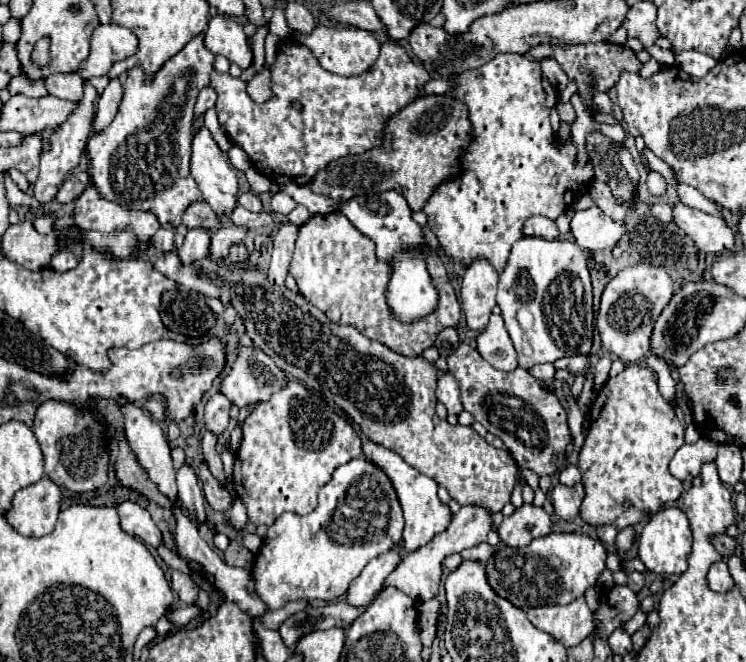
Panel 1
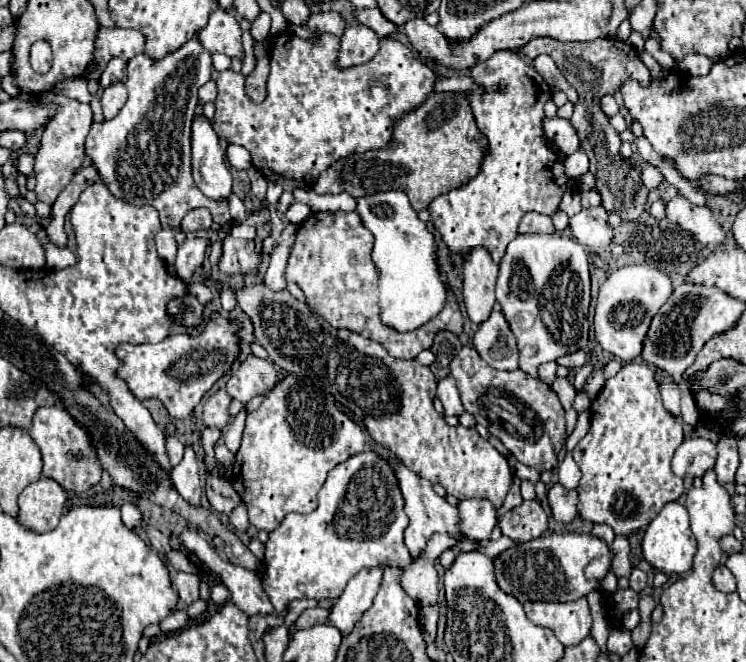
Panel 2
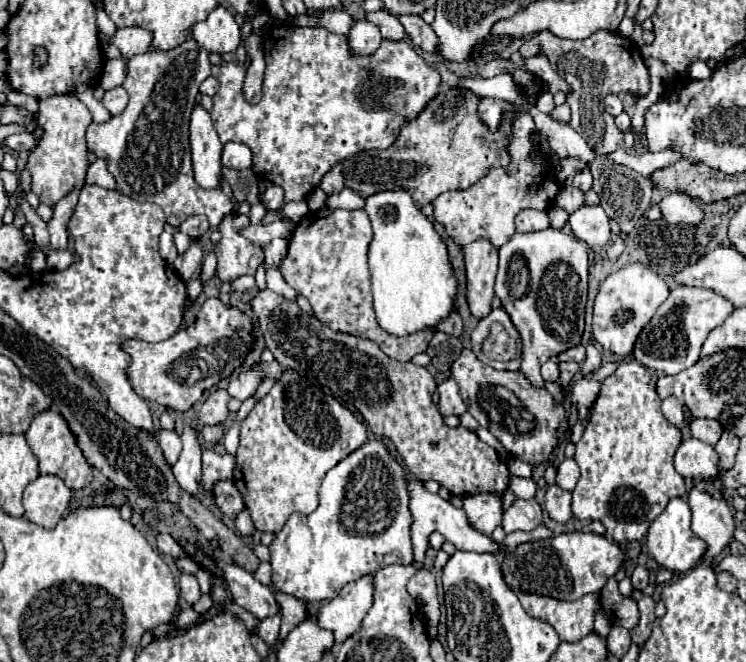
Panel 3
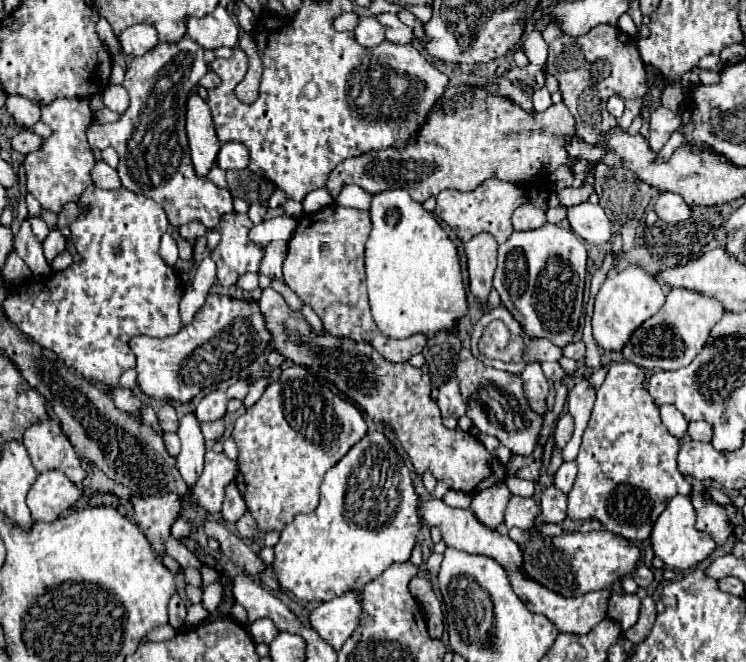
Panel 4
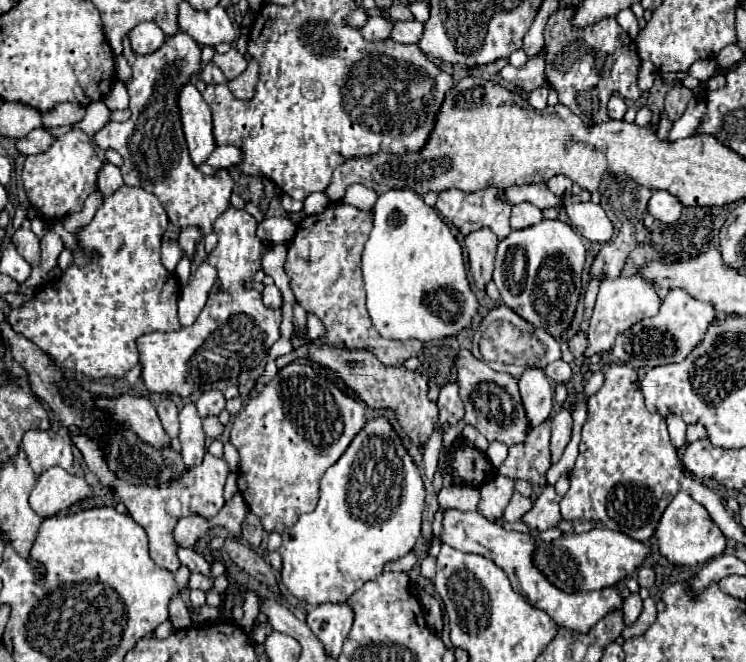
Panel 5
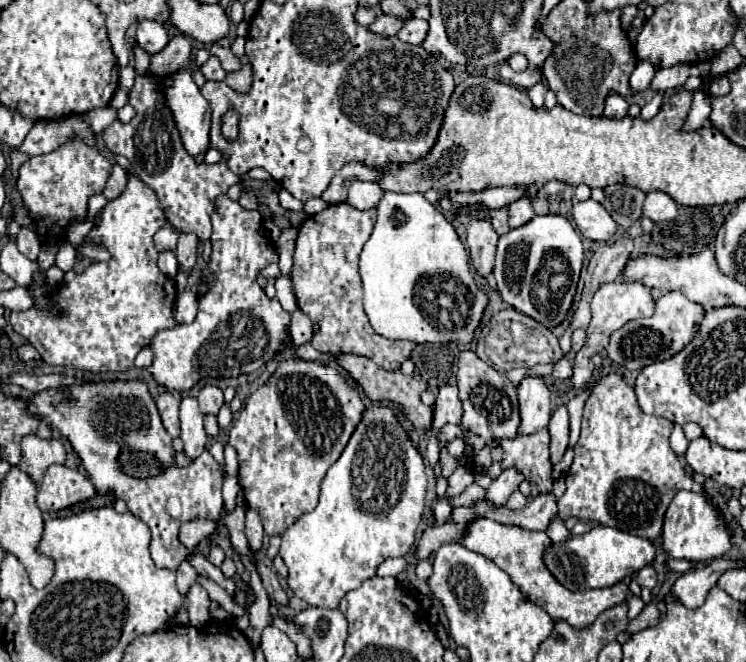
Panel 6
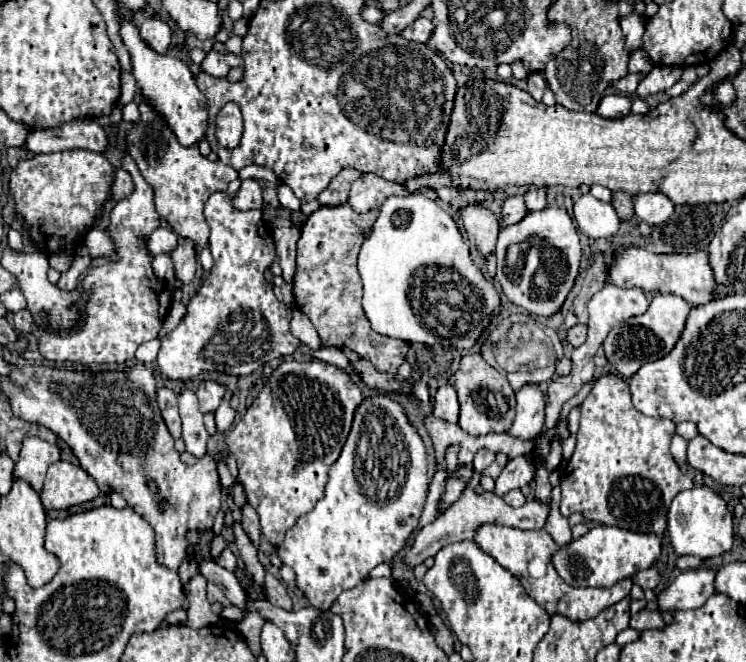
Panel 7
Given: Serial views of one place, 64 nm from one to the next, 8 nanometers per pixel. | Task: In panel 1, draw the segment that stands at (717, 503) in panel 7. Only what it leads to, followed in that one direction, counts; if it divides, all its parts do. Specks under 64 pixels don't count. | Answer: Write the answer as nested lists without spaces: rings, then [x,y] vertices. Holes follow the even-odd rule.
[[[664,508],[656,512],[650,522],[642,528],[638,538],[638,558],[644,562],[648,572],[654,574],[682,574],[686,568],[686,558],[692,548],[692,532],[688,518],[680,508]]]

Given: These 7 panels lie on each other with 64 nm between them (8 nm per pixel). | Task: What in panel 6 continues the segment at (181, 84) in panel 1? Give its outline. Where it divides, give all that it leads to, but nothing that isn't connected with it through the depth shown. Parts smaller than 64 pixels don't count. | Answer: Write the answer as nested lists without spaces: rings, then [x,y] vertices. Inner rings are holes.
[[[174,36],[164,50],[150,56],[150,66],[144,74],[136,74],[136,82],[130,90],[130,106],[136,110],[136,116],[128,124],[114,122],[102,132],[102,142],[114,154],[122,154],[130,160],[128,178],[138,176],[148,188],[158,194],[160,206],[168,222],[180,232],[192,232],[200,240],[208,240],[212,234],[212,214],[216,210],[216,198],[224,196],[232,184],[238,184],[240,178],[228,170],[224,162],[220,164],[196,164],[192,156],[184,150],[180,132],[176,128],[174,116],[166,104],[164,80],[180,70],[186,70],[192,60],[192,42],[188,36]]]

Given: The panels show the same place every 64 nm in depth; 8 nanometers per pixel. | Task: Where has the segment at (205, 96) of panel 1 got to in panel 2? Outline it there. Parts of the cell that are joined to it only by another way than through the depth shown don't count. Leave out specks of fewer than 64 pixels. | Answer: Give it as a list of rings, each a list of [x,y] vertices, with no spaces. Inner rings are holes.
[[[210,80],[208,84],[204,84],[204,86],[200,88],[200,94],[198,94],[198,96],[200,96],[200,102],[198,102],[200,106],[204,106],[206,102],[214,102],[214,100],[216,100],[217,97],[216,84],[214,84],[214,82]]]

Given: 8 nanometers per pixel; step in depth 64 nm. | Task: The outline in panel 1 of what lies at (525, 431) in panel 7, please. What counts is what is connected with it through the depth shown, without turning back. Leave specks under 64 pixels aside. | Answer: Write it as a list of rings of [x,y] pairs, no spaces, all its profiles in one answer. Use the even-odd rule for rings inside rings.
[[[522,238],[512,246],[508,264],[500,274],[498,298],[496,298],[506,330],[518,352],[518,364],[530,368],[542,362],[554,362],[564,356],[588,356],[592,350],[594,334],[594,312],[592,312],[592,286],[586,266],[586,256],[576,242],[566,240],[540,240],[540,238]]]

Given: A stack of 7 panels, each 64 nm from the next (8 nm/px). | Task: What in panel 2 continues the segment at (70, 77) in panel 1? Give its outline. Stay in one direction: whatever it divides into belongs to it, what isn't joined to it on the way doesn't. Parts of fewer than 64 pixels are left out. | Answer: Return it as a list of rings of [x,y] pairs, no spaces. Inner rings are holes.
[[[70,78],[70,80],[60,80],[60,82],[54,82],[52,94],[58,94],[58,96],[66,96],[66,98],[72,98],[72,100],[78,100],[78,102],[88,102],[94,110],[94,120],[96,122],[102,122],[102,108],[100,108],[100,100],[98,96],[90,96],[88,94],[88,88],[86,88],[86,80],[84,78]]]

